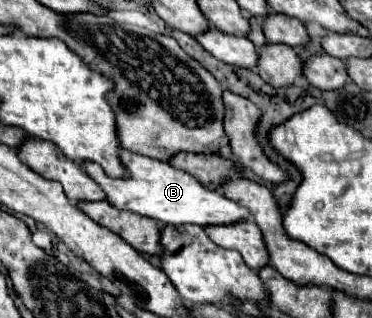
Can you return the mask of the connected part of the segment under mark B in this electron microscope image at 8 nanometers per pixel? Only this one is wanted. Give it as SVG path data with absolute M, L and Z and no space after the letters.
M121 149L119 159L129 173L125 179L111 179L103 173L103 169L91 161L83 161L81 169L105 191L107 201L119 209L119 211L131 211L155 221L161 221L165 225L185 225L185 223L195 223L201 227L207 225L231 225L243 219L249 219L247 209L239 207L235 201L227 199L219 191L209 191L205 189L195 177L191 177L185 171L175 169L169 163L163 163L159 159L149 159L139 153Z

